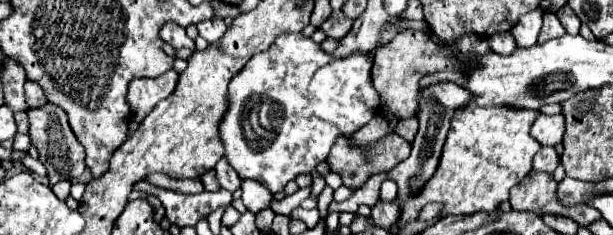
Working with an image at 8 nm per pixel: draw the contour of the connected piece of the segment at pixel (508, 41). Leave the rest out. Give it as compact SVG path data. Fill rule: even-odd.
M497 33L497 35L489 37L489 47L499 49L499 55L509 55L511 51L515 51L517 43L511 33Z

